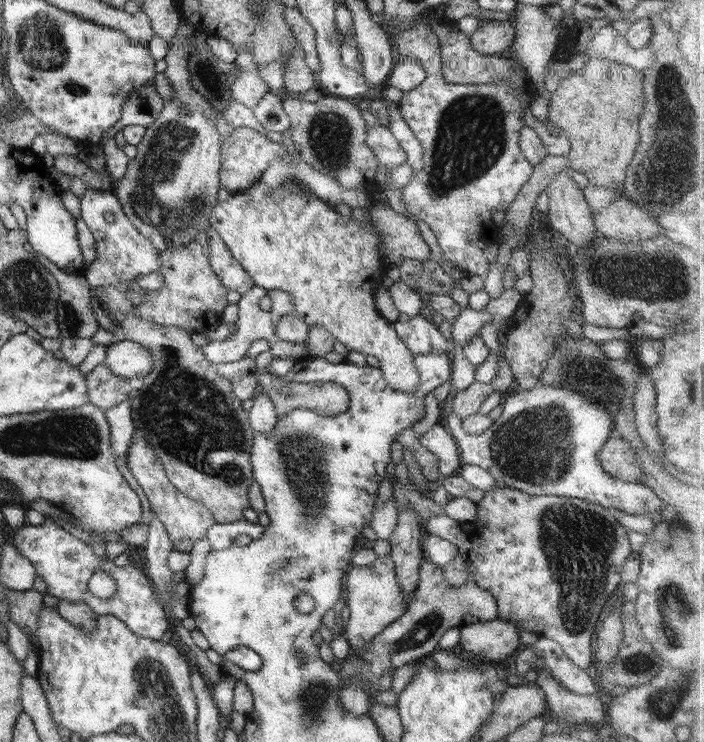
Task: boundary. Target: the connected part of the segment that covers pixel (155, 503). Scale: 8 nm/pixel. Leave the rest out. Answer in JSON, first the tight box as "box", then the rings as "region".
{"box":[126,434,216,546],"region":[[[134,434],[132,445],[128,450],[126,463],[128,469],[130,469],[130,473],[134,475],[138,484],[144,489],[152,506],[152,511],[158,516],[162,524],[164,524],[168,533],[170,533],[172,546],[175,546],[187,538],[194,542],[206,536],[208,527],[216,524],[212,519],[212,514],[204,504],[188,498],[188,496],[182,494],[169,482],[164,467],[162,467],[159,458],[156,457],[155,451],[148,446],[145,440],[142,440],[142,438],[136,434]]]}

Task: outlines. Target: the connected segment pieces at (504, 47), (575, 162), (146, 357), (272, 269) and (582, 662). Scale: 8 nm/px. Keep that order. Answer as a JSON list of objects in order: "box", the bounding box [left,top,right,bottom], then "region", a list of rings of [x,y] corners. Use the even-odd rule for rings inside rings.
[{"box":[469,18,517,55],"region":[[[487,18],[480,19],[480,27],[469,38],[476,51],[487,55],[507,55],[513,48],[517,29],[508,22],[499,22]]]},{"box":[548,56,646,192],"region":[[[588,56],[582,69],[570,72],[550,94],[548,122],[570,140],[569,170],[584,173],[590,185],[621,192],[626,180],[626,169],[632,162],[640,142],[639,120],[646,109],[646,97],[642,86],[644,74],[634,67],[608,59]]]},{"box":[103,339,152,379],"region":[[[124,339],[108,347],[103,364],[120,378],[142,379],[152,371],[152,356],[141,344]]]},{"box":[210,182,421,393],"region":[[[262,182],[252,183],[248,189],[238,191],[222,202],[217,201],[216,205],[212,207],[212,213],[210,213],[210,225],[222,238],[224,245],[231,250],[232,256],[244,267],[244,270],[251,276],[256,286],[263,289],[282,290],[282,292],[288,292],[294,300],[294,308],[296,316],[300,316],[309,327],[311,326],[325,326],[326,330],[332,333],[332,336],[338,342],[342,342],[348,349],[348,351],[356,351],[363,355],[376,356],[379,360],[379,369],[383,372],[384,379],[389,384],[390,388],[403,393],[412,393],[420,387],[421,380],[416,370],[416,364],[414,364],[415,355],[410,352],[410,348],[400,340],[398,333],[394,330],[394,325],[388,319],[385,319],[378,313],[375,304],[375,291],[378,284],[381,284],[381,278],[392,268],[392,265],[384,263],[384,255],[382,255],[381,248],[381,236],[376,231],[374,223],[372,221],[362,222],[356,221],[352,215],[342,215],[334,209],[332,205],[324,202],[324,199],[316,197],[316,194],[312,193],[308,187],[299,183],[290,183],[288,187],[286,185],[278,185],[276,187],[268,187],[268,185]]]},{"box":[424,484,632,671],"region":[[[501,484],[498,489],[486,491],[480,502],[477,503],[477,518],[470,524],[470,530],[468,532],[464,532],[459,523],[442,514],[426,518],[424,530],[432,535],[446,539],[457,546],[457,551],[464,558],[468,567],[470,567],[470,573],[473,573],[473,577],[469,576],[468,581],[474,579],[479,588],[490,590],[490,593],[496,599],[496,605],[499,605],[497,612],[498,618],[514,622],[514,624],[518,624],[524,630],[534,632],[542,637],[558,642],[564,649],[566,656],[578,668],[589,671],[594,666],[592,663],[594,662],[594,658],[592,658],[592,650],[590,649],[590,646],[592,646],[592,633],[594,632],[600,612],[602,612],[602,607],[608,601],[608,597],[613,594],[616,587],[621,583],[620,572],[622,565],[632,552],[630,541],[628,541],[628,534],[619,524],[617,518],[614,516],[613,510],[604,509],[598,504],[589,505],[586,501],[581,501],[576,498],[536,496]]]}]

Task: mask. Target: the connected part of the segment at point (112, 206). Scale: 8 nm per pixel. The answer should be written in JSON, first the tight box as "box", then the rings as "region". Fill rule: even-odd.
{"box":[81,188,160,288],"region":[[[87,188],[81,202],[81,214],[96,239],[96,257],[83,270],[83,276],[93,288],[102,285],[116,285],[124,281],[136,281],[140,274],[160,271],[160,256],[156,249],[124,214],[118,197],[111,191]]]}

